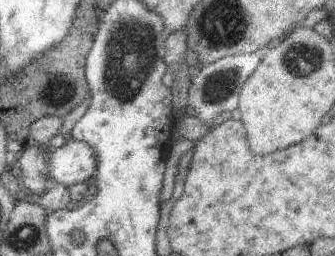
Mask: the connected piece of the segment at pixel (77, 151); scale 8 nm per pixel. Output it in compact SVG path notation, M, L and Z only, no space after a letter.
M69 140L62 147L48 149L50 184L72 186L91 182L97 169L94 149L84 141Z

